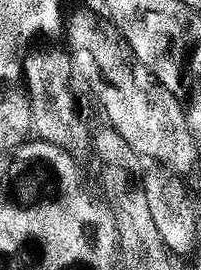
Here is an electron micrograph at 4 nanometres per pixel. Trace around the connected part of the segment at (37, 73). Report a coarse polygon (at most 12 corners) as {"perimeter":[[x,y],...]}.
{"perimeter":[[27,51],[20,72],[35,137],[72,156],[88,127],[69,51]]}

